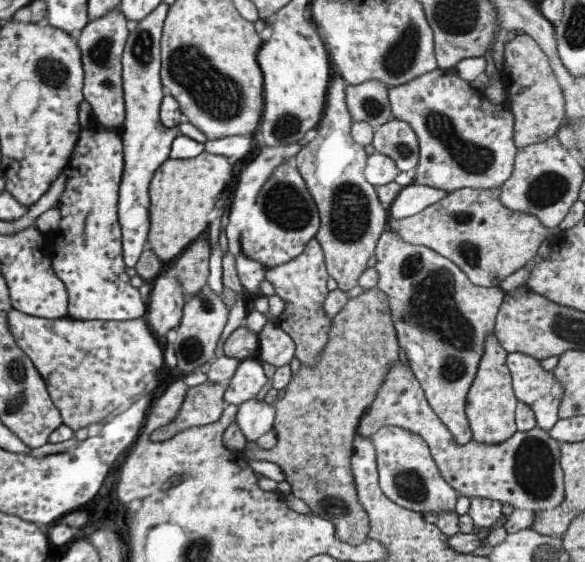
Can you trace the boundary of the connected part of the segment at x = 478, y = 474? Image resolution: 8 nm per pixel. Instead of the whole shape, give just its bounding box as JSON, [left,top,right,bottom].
[356,360,563,512]

